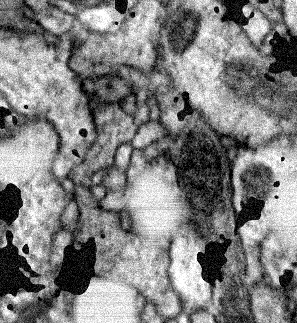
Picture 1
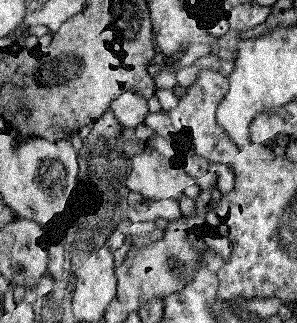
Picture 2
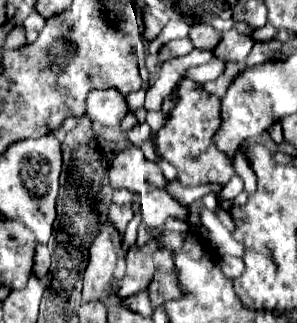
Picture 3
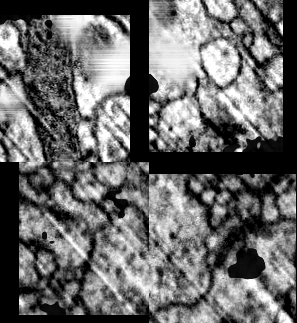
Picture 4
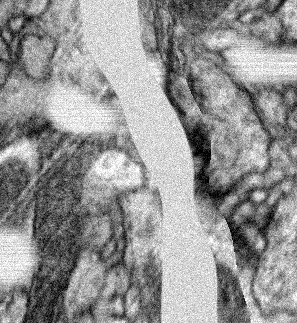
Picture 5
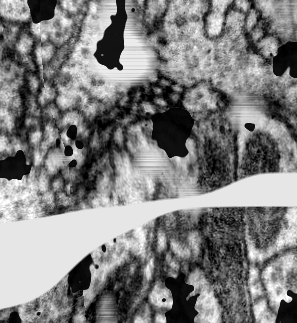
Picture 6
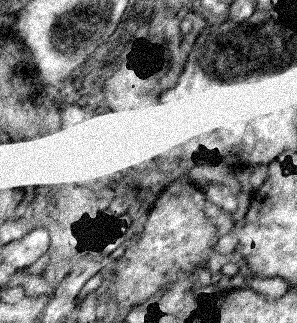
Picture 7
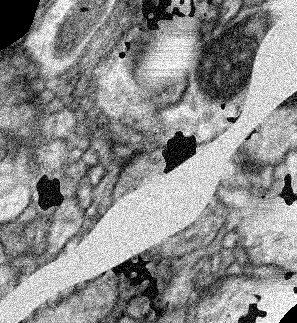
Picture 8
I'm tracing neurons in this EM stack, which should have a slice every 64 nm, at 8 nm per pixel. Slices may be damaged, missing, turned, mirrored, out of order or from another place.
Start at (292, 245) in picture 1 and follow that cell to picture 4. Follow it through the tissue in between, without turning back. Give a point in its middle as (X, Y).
(120, 122)

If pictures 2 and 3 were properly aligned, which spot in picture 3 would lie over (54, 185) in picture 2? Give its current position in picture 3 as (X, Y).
(39, 178)

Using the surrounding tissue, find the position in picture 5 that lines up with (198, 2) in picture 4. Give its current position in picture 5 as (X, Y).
(52, 0)

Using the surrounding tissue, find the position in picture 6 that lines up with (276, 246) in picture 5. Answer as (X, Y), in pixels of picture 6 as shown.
(60, 295)

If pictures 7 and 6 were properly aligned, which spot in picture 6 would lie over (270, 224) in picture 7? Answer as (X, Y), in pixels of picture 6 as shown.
(29, 199)

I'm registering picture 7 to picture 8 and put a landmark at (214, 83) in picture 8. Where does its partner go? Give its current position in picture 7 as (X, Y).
(215, 67)

